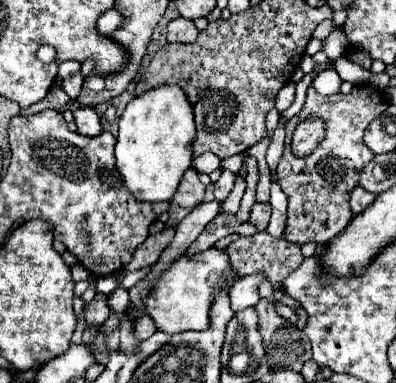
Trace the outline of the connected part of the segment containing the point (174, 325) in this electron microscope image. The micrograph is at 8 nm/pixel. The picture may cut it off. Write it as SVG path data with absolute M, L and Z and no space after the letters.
M208 248L196 256L180 256L174 266L164 272L160 284L152 290L152 296L146 300L146 314L152 316L158 330L166 334L178 334L188 330L204 330L210 324L210 308L214 296L228 286L236 272L232 268L230 256L226 250Z

